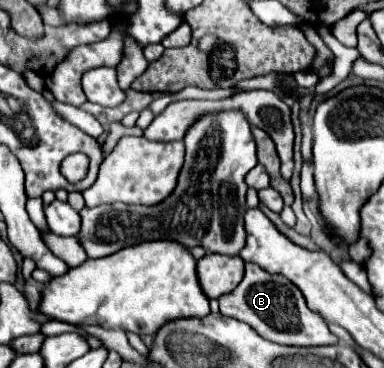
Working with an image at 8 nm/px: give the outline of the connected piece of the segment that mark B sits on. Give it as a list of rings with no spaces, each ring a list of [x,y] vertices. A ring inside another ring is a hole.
[[[246,263],[244,279],[234,291],[222,295],[218,301],[222,315],[248,323],[260,337],[272,343],[296,347],[320,347],[338,343],[338,337],[330,333],[324,317],[306,305],[302,291],[290,279],[276,273],[268,273],[256,263]]]

